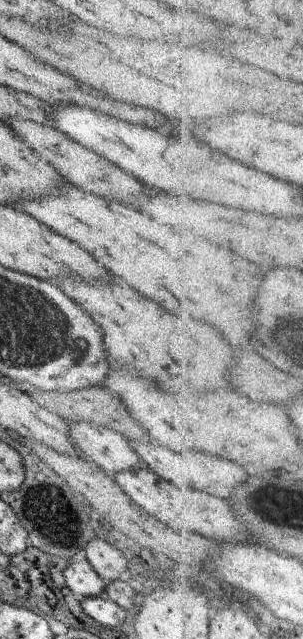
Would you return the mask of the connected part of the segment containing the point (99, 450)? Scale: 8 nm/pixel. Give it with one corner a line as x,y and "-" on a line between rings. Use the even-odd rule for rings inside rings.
94,423
72,424
71,439
89,462
107,474
136,469
138,455
122,434

